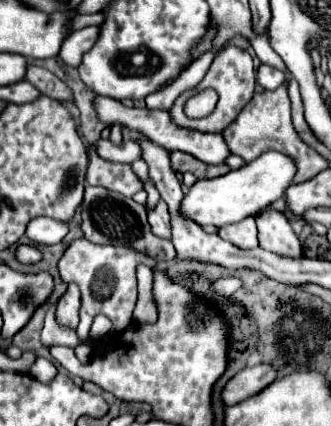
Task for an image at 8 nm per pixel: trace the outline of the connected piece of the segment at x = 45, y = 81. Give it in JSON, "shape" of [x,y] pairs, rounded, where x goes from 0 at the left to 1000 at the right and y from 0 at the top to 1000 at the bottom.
{"shape":[[[100,148],[82,153],[76,190],[106,200],[130,223],[142,223],[154,232],[221,242],[221,214],[208,209],[208,200],[196,190],[184,190],[172,176],[160,176],[154,167],[142,167],[118,153],[100,153]]]}

